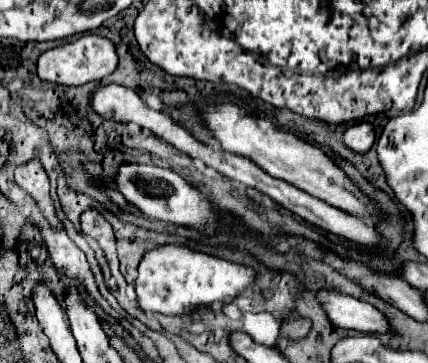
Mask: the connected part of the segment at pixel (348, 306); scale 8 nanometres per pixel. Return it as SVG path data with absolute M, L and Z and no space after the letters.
M318 290L316 298L328 320L340 328L352 328L360 332L388 332L388 320L372 304L358 298L340 294L336 290Z

